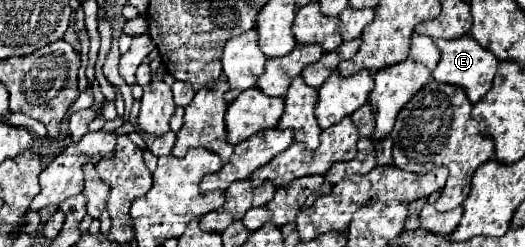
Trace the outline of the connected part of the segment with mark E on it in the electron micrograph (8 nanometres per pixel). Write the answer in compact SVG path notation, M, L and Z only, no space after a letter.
M470 34L460 36L456 40L436 40L436 46L440 48L442 56L440 56L440 62L438 62L436 70L432 72L432 78L438 80L438 82L448 82L448 84L462 86L472 104L476 100L480 100L492 86L492 80L494 80L494 74L496 74L496 66L498 66L496 56L492 56L492 52L488 52L476 40L472 40Z

